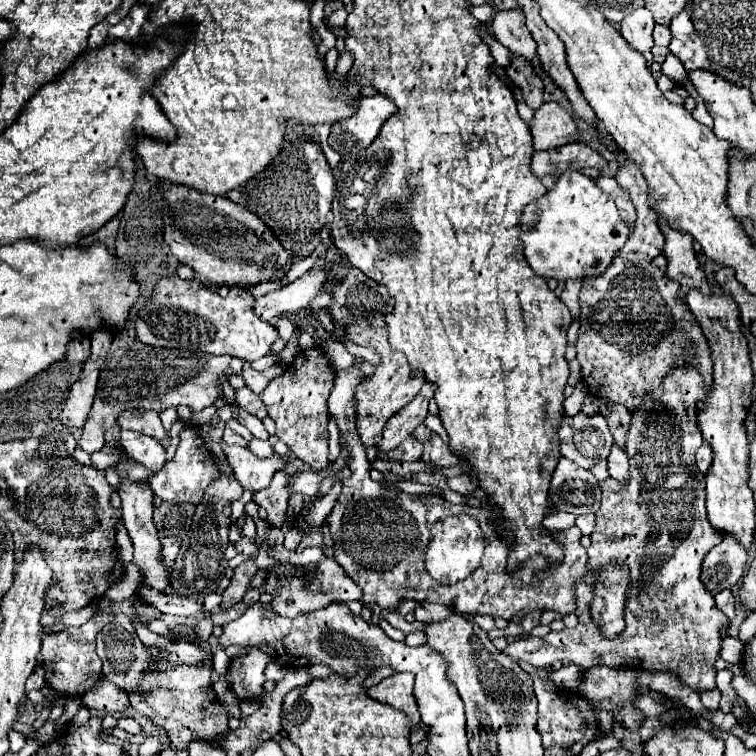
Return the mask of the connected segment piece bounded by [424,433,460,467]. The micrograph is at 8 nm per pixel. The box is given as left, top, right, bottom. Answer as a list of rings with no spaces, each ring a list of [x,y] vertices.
[[[432,433],[430,441],[424,445],[424,453],[426,453],[426,461],[432,463],[432,465],[440,465],[440,467],[452,467],[458,463],[460,457],[456,457],[448,445],[442,443],[440,435]]]

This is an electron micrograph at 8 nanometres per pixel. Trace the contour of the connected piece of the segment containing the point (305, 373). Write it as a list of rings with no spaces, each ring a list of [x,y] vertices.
[[[300,351],[298,357],[288,365],[284,375],[272,379],[260,399],[268,407],[268,415],[276,421],[276,435],[290,451],[314,469],[328,467],[328,395],[334,385],[334,371],[320,351]]]

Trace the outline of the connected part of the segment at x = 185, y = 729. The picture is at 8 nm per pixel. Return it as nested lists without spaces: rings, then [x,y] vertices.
[[[148,647],[148,653],[152,657],[152,669],[142,675],[142,681],[136,689],[122,689],[130,697],[132,709],[164,727],[176,747],[186,747],[192,737],[214,739],[226,733],[228,715],[216,699],[210,679],[212,659],[206,659],[200,665],[168,665],[166,659],[160,659],[162,651],[158,647]]]

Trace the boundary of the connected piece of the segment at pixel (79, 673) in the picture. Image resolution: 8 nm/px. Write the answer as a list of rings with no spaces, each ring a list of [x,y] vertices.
[[[98,611],[90,621],[86,621],[78,629],[64,629],[60,633],[48,633],[42,639],[42,665],[44,665],[44,679],[46,685],[62,697],[82,697],[100,681],[102,661],[96,655],[96,635],[102,631],[112,617],[108,613]]]

